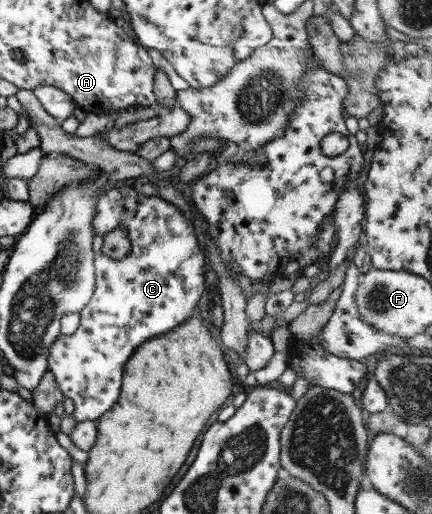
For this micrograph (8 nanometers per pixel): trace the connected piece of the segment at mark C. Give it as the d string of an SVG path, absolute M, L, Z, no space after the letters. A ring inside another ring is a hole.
M121 185L119 188L116 188L116 190L108 190L105 195L97 201L97 206L94 210L94 218L92 218L92 227L94 227L94 230L92 230L94 231L94 240L92 240L92 253L94 253L94 262L92 262L92 265L94 265L94 292L92 292L92 296L90 296L86 306L78 312L79 325L74 331L74 334L70 334L70 336L62 336L60 334L56 338L56 341L48 346L48 356L46 360L46 368L52 373L52 377L54 377L54 381L56 381L56 385L58 385L62 396L73 400L72 415L74 420L78 422L85 420L95 421L112 407L114 401L119 397L124 365L130 356L132 356L132 353L144 342L161 336L162 334L167 334L167 332L176 328L180 322L186 321L188 316L192 316L192 312L197 308L196 304L198 304L198 300L200 300L200 296L202 296L202 292L204 292L204 283L206 283L203 276L204 249L202 248L197 228L187 220L176 206L165 202L156 195L142 196L142 194L136 192L132 186ZM118 226L122 226L122 228L126 230L126 236L128 236L130 242L130 251L128 251L128 256L124 258L113 259L102 253L102 240L104 234L108 233L112 228L118 228Z

